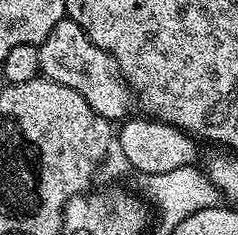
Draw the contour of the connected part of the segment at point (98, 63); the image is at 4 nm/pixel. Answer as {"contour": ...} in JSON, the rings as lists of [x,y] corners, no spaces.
{"contour":[[[66,16],[54,24],[50,36],[46,36],[39,47],[38,64],[43,77],[49,78],[51,82],[66,84],[66,88],[74,88],[74,92],[78,92],[78,96],[82,96],[82,100],[86,100],[86,104],[90,104],[90,108],[94,108],[94,112],[103,118],[124,120],[133,113],[134,95],[120,75],[116,61],[102,48],[98,48],[98,44],[94,44],[90,36],[86,36],[86,32],[74,24],[72,18]]]}

